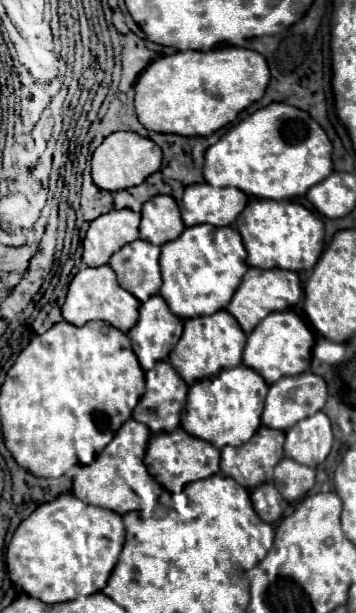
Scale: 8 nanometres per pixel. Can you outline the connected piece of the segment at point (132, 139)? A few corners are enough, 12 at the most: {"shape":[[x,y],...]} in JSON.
{"shape":[[115,131],[95,149],[99,189],[141,185],[161,167],[161,147]]}

